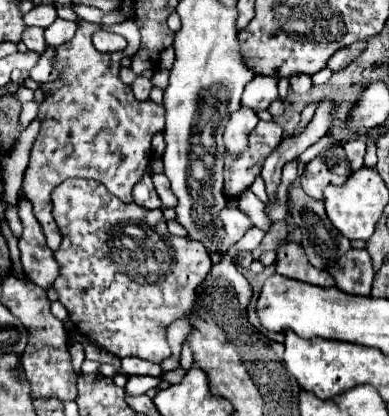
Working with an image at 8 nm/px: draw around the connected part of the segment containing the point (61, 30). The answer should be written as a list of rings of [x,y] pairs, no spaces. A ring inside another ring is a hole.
[[[57,18],[47,30],[45,30],[45,46],[59,46],[59,44],[65,44],[69,42],[73,36],[75,36],[75,30],[77,30],[77,24],[75,22],[67,22],[67,20],[61,20]]]

